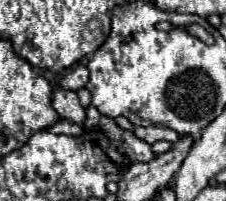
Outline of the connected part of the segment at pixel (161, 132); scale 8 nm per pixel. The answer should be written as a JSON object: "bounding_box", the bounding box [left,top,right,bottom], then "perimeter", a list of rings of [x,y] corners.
{"bounding_box":[135,126,181,144],"perimeter":[[[149,126],[149,128],[135,128],[135,134],[141,138],[141,140],[145,140],[145,142],[149,142],[149,144],[153,144],[153,142],[159,142],[159,140],[167,140],[167,142],[177,142],[181,136],[175,132],[175,130],[171,130],[171,128],[165,128],[165,126]]]}

